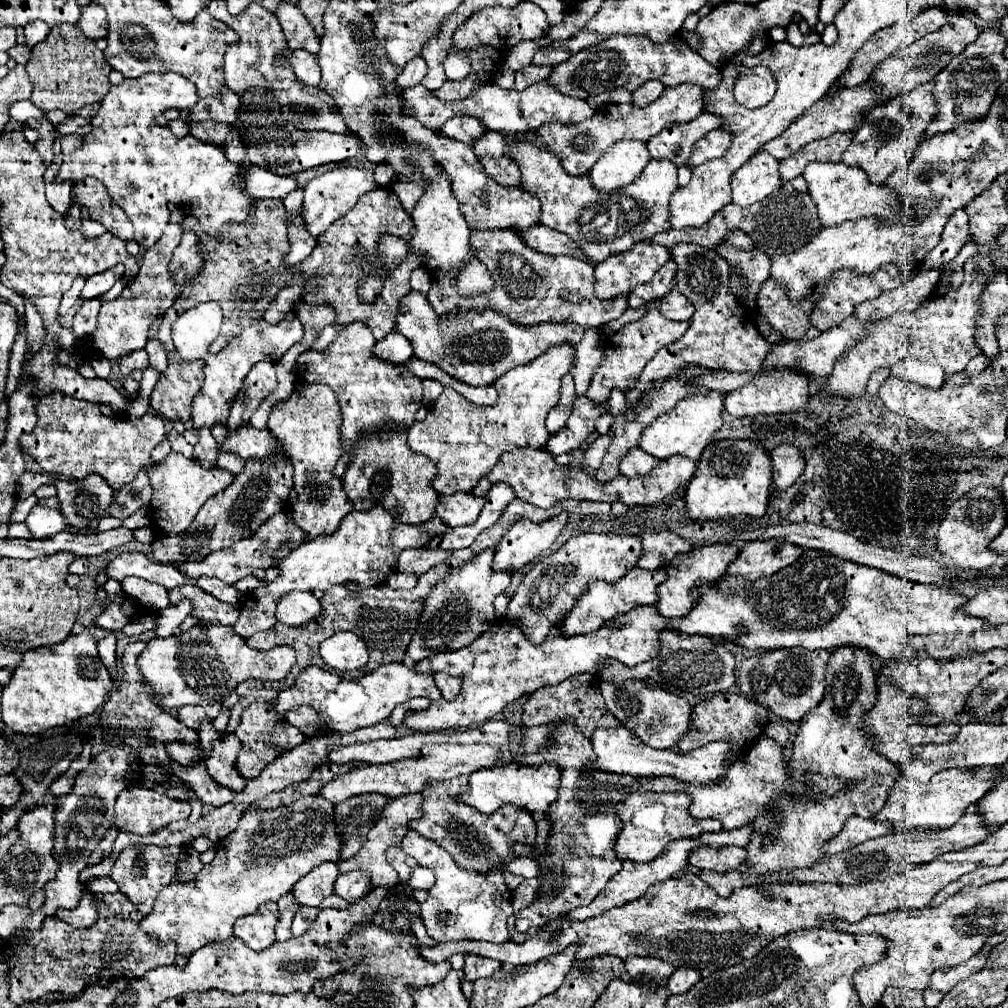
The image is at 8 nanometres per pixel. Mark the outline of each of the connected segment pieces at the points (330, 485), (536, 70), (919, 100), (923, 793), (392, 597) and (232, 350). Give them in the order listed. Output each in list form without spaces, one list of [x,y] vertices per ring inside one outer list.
[[[297,381],[295,391],[287,401],[273,405],[267,429],[281,441],[293,467],[297,501],[293,505],[293,521],[307,533],[309,539],[331,535],[341,519],[353,511],[353,503],[343,491],[341,477],[333,473],[341,459],[341,407],[337,395],[327,385]]]
[[[527,65],[525,69],[515,73],[515,91],[525,91],[529,85],[535,85],[539,81],[545,81],[549,75],[553,73],[553,67],[535,67],[535,65]]]
[[[935,79],[917,87],[913,93],[897,97],[887,105],[875,107],[867,117],[863,117],[863,123],[859,125],[847,151],[841,155],[841,161],[851,167],[861,167],[867,173],[869,181],[875,183],[883,183],[897,167],[905,167],[923,139],[925,127],[937,113],[937,103],[931,97],[933,85]]]
[[[985,765],[977,769],[945,769],[931,777],[931,781],[921,783],[913,777],[901,775],[889,791],[889,801],[885,807],[873,815],[875,821],[889,821],[893,831],[901,833],[905,829],[933,829],[933,827],[949,827],[959,821],[969,805],[979,801],[987,791],[993,789],[995,779],[1001,773],[1001,765]]]
[[[513,499],[507,507],[505,507],[505,513],[503,517],[497,521],[497,525],[485,529],[479,533],[479,537],[475,539],[475,543],[467,549],[459,549],[455,551],[455,555],[447,557],[443,563],[435,565],[433,569],[429,569],[425,575],[419,577],[415,589],[409,589],[409,591],[403,591],[403,589],[389,589],[387,585],[381,585],[381,587],[369,587],[369,589],[361,589],[359,593],[349,593],[349,589],[343,589],[341,585],[337,587],[331,587],[325,591],[323,599],[321,599],[321,617],[317,617],[317,621],[311,621],[309,625],[301,625],[301,627],[289,627],[285,623],[277,623],[273,625],[273,629],[267,629],[267,631],[261,631],[261,633],[255,633],[253,637],[247,639],[247,645],[257,645],[257,647],[277,647],[277,645],[287,645],[287,647],[293,647],[295,653],[297,653],[297,661],[293,665],[293,669],[289,671],[289,677],[285,677],[281,683],[269,683],[269,681],[261,681],[261,683],[255,683],[253,685],[253,679],[249,681],[243,681],[241,685],[237,685],[237,695],[239,695],[239,701],[233,705],[231,709],[231,719],[229,719],[229,725],[227,725],[227,731],[233,733],[235,727],[239,725],[239,719],[241,719],[241,713],[247,705],[251,703],[257,703],[257,701],[265,701],[265,703],[273,703],[273,699],[277,697],[279,691],[291,687],[295,683],[295,677],[311,667],[311,665],[317,665],[321,669],[329,669],[323,659],[319,657],[319,649],[317,649],[317,643],[323,643],[325,639],[329,639],[333,635],[333,627],[341,627],[341,629],[349,629],[353,633],[359,633],[359,639],[363,639],[369,647],[369,663],[359,669],[357,673],[351,673],[353,677],[363,677],[371,671],[375,671],[379,665],[385,665],[385,663],[393,663],[393,661],[403,661],[405,657],[405,647],[409,645],[409,639],[413,637],[415,629],[417,629],[417,621],[419,621],[419,611],[423,609],[423,601],[425,595],[433,589],[433,585],[437,581],[441,581],[453,567],[457,565],[463,565],[465,561],[469,561],[471,557],[475,557],[477,553],[481,553],[483,549],[491,547],[491,545],[497,545],[501,541],[501,535],[503,531],[501,529],[509,529],[517,519],[521,517],[529,517],[531,521],[545,521],[545,519],[551,519],[555,517],[557,513],[561,513],[561,507],[549,507],[549,509],[539,509],[535,505],[529,505],[527,501],[521,501],[521,499]]]
[[[289,313],[279,325],[269,325],[267,321],[255,321],[249,329],[245,329],[241,333],[241,337],[231,341],[223,351],[219,351],[217,355],[209,355],[205,359],[205,363],[207,363],[205,365],[205,383],[193,399],[193,411],[191,411],[193,427],[211,429],[217,423],[225,423],[229,417],[229,411],[231,411],[231,401],[237,397],[249,369],[259,361],[277,363],[301,339],[303,339],[303,325],[295,317],[295,313]]]

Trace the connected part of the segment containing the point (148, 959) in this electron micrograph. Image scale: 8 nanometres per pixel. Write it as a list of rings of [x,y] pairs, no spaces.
[[[125,893],[95,895],[95,899],[99,899],[99,921],[95,927],[73,929],[71,925],[49,917],[43,921],[41,929],[29,931],[29,943],[19,945],[13,951],[15,957],[9,961],[9,995],[13,1003],[23,1005],[51,991],[79,995],[101,979],[115,979],[121,973],[143,975],[153,967],[175,963],[173,941],[151,941],[147,933],[141,933],[139,921],[143,915],[135,909],[129,897],[125,897]]]

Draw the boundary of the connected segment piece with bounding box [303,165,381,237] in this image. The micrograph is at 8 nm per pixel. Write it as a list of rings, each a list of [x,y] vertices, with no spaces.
[[[341,165],[333,171],[323,173],[321,177],[315,177],[305,187],[305,203],[303,203],[303,219],[305,219],[305,225],[311,231],[311,235],[319,237],[321,233],[325,233],[333,221],[345,217],[347,211],[355,207],[355,203],[359,201],[361,195],[365,195],[373,189],[381,189],[381,185],[375,181],[373,171],[369,171],[369,169],[357,169],[357,167],[343,167]]]

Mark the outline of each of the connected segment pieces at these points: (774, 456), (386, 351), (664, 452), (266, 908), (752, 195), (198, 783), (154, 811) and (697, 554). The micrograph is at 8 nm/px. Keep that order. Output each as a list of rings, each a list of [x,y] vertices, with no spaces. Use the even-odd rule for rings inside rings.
[[[783,443],[771,451],[771,461],[773,461],[773,489],[781,491],[793,485],[803,469],[805,469],[805,459],[803,453],[789,443]]]
[[[393,331],[383,341],[373,345],[373,355],[387,363],[401,363],[401,361],[409,361],[413,351],[409,347],[409,341],[397,331]]]
[[[711,391],[709,395],[693,395],[677,403],[675,409],[671,409],[665,415],[659,415],[657,419],[651,421],[649,429],[643,431],[639,447],[657,457],[657,459],[667,459],[671,455],[683,455],[693,461],[697,461],[705,449],[713,441],[713,433],[721,429],[723,425],[723,399],[721,393]]]
[[[267,901],[253,915],[241,917],[237,921],[233,935],[241,939],[249,949],[263,951],[275,943],[275,923],[277,923],[277,903]]]
[[[757,153],[731,177],[731,201],[739,207],[749,207],[781,187],[777,159],[769,153]]]
[[[177,763],[171,765],[173,767],[173,773],[183,779],[201,799],[203,803],[211,805],[211,807],[221,807],[229,801],[233,801],[233,793],[221,785],[217,785],[209,775],[207,775],[207,769],[205,765],[193,765],[193,767],[185,767],[185,769],[179,769]]]
[[[141,787],[125,789],[115,803],[115,829],[149,835],[157,829],[187,819],[191,815],[191,805],[185,801],[169,799],[165,793],[147,791]]]
[[[715,543],[715,545],[705,545],[705,547],[697,547],[689,553],[681,553],[677,555],[667,567],[665,571],[669,573],[667,581],[659,587],[659,603],[657,609],[661,615],[665,617],[681,617],[685,613],[691,611],[693,601],[699,597],[699,591],[693,589],[695,581],[715,581],[717,577],[721,577],[729,563],[737,559],[741,547],[737,545],[725,545],[725,543]]]

